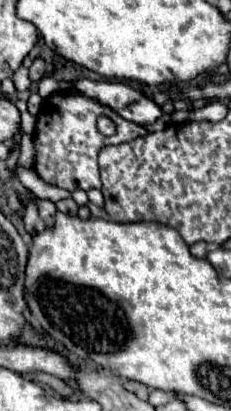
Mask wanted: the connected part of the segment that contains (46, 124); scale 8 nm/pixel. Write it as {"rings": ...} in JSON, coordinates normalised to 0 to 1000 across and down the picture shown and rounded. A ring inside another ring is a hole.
{"rings":[[[255,221],[255,226],[238,226],[238,231],[221,231],[186,246],[186,260],[160,280],[152,416],[195,445],[273,455],[290,465],[316,465],[316,460],[377,465],[394,455],[429,460],[437,455],[429,401],[420,401],[429,367],[455,353],[506,353],[506,348],[532,348],[532,343],[567,343],[567,338],[610,333],[628,324],[636,319],[610,304],[541,294],[489,265],[429,255],[403,241],[377,241],[377,236],[299,226],[299,221]],[[437,280],[472,285],[498,299],[498,309],[506,309],[498,328],[455,333],[446,324],[429,324],[420,290]]]}

